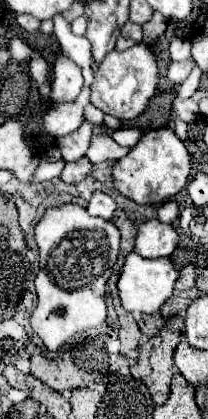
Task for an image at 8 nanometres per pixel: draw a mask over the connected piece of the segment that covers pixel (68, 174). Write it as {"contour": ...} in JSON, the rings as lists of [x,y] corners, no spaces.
{"contour":[[[80,158],[76,162],[68,162],[64,166],[64,170],[60,172],[60,180],[66,182],[66,184],[76,184],[76,182],[80,182],[80,180],[86,178],[86,174],[90,172],[90,168],[92,168],[92,164],[86,158]]]}

